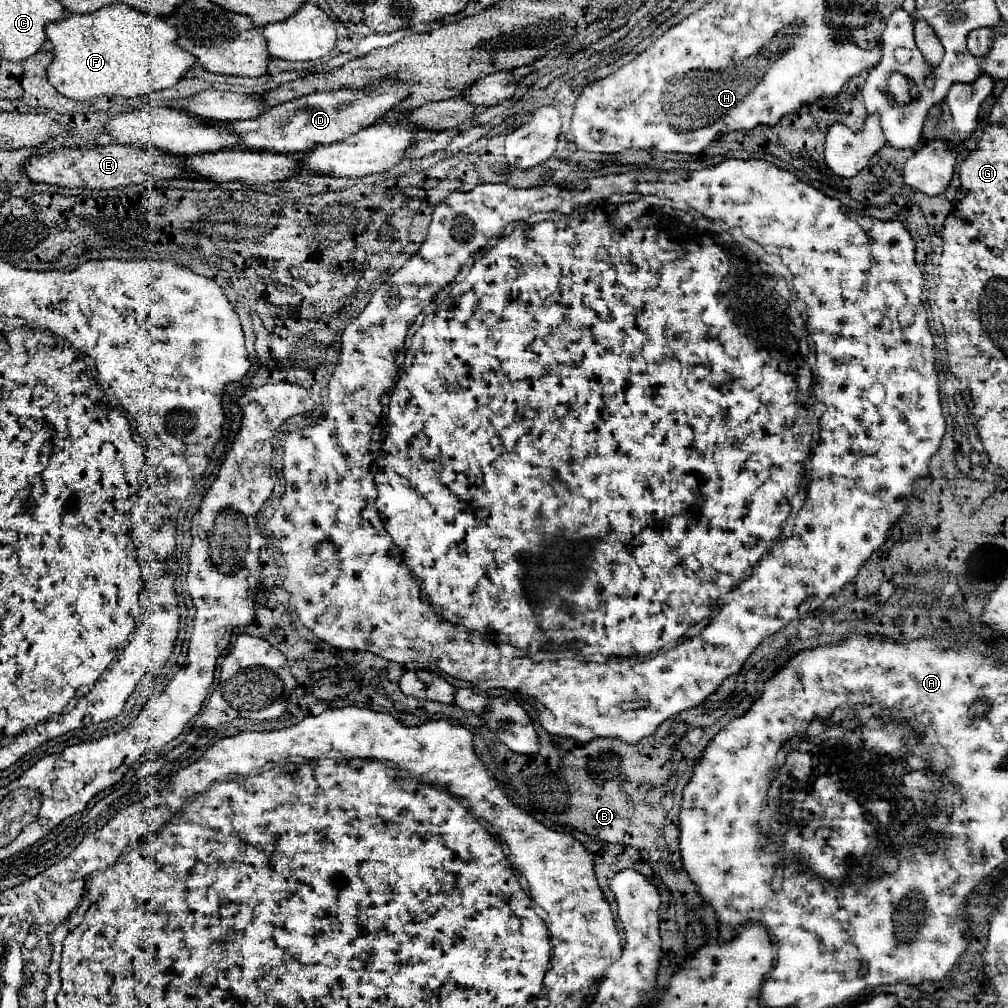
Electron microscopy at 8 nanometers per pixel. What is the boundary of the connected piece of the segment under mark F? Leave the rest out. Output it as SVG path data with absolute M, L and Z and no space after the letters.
M124 3L102 7L96 13L70 13L60 21L48 23L44 31L54 45L48 81L58 93L78 101L98 95L136 97L162 91L178 83L196 63L192 53L176 45L178 33L172 25Z

